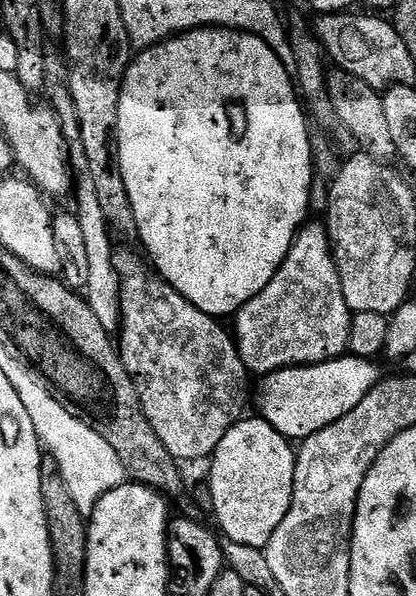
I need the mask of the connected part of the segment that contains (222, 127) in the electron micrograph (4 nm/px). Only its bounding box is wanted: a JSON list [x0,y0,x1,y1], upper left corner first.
[116,26,316,318]

